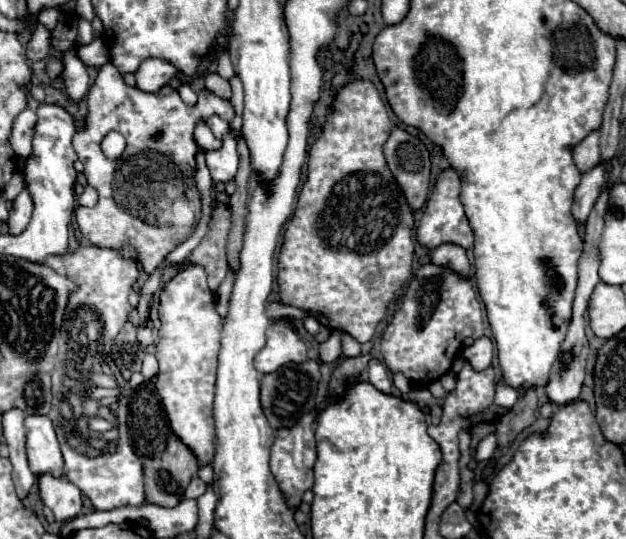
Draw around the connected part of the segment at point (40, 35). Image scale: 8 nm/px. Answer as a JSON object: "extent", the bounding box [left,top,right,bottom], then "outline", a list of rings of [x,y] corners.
{"extent":[26,23,50,61],"outline":[[[38,23],[36,25],[36,31],[32,33],[32,37],[30,37],[30,41],[28,41],[28,45],[26,45],[26,55],[28,55],[28,59],[30,61],[40,61],[40,59],[44,59],[46,55],[48,55],[48,51],[50,51],[50,31],[42,25],[42,23]]]}

